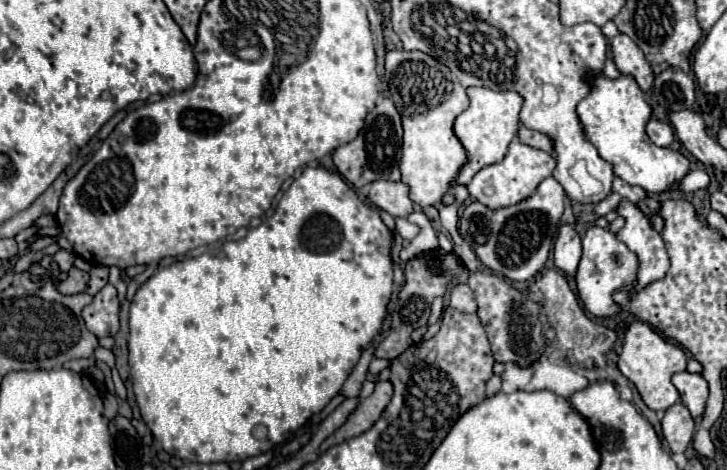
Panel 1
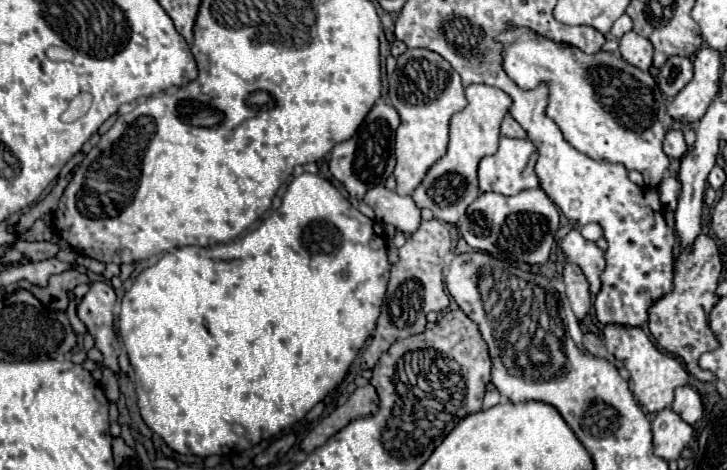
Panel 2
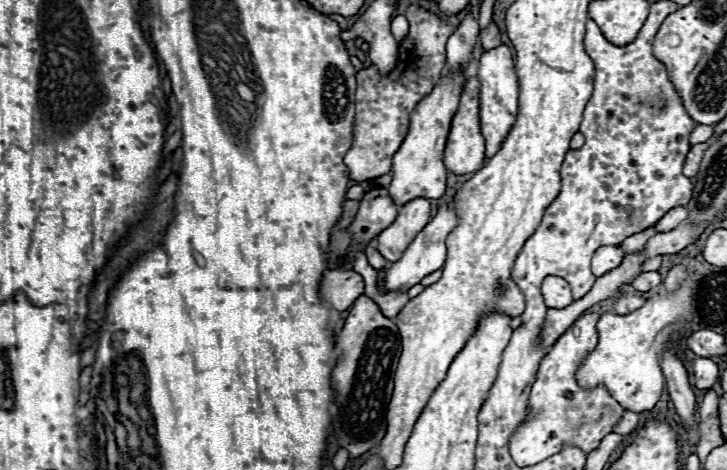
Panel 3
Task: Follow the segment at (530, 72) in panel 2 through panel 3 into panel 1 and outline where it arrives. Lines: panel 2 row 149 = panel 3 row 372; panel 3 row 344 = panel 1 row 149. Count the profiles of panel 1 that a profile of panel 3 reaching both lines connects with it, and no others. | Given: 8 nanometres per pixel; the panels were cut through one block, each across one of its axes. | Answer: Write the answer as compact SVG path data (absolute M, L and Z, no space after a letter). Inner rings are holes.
M622 74L612 80L606 76L588 76L590 92L576 106L578 120L584 128L586 140L596 146L600 158L614 166L614 174L628 184L642 186L648 194L658 196L672 188L690 170L690 162L670 148L658 148L646 134L644 116L652 116L652 106L646 102L644 92L634 76Z

